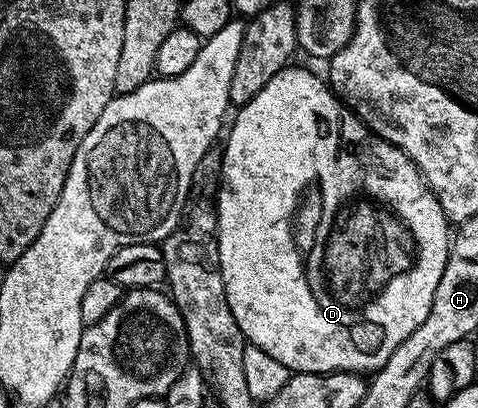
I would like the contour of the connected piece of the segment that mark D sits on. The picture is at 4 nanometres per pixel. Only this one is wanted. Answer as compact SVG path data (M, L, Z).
M289 64L254 96L245 106L235 111L232 127L227 127L228 143L222 146L224 159L220 165L220 190L216 193L216 239L220 271L226 288L226 300L238 328L251 345L262 348L262 352L282 360L290 372L298 374L351 374L371 375L381 370L390 360L390 352L426 320L434 304L434 291L438 280L442 280L444 265L450 249L450 223L442 212L442 204L434 192L424 183L420 169L384 138L372 133L339 98L332 92L323 77L303 70L297 64Z

